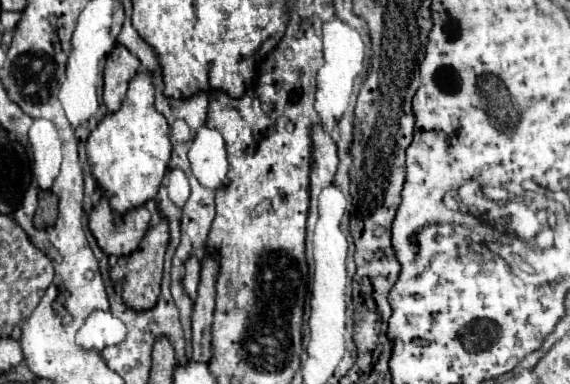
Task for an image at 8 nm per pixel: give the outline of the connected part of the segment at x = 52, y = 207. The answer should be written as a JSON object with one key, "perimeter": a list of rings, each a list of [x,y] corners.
{"perimeter":[[[40,191],[40,215],[46,225],[54,225],[56,215],[58,215],[58,197],[52,191]]]}

